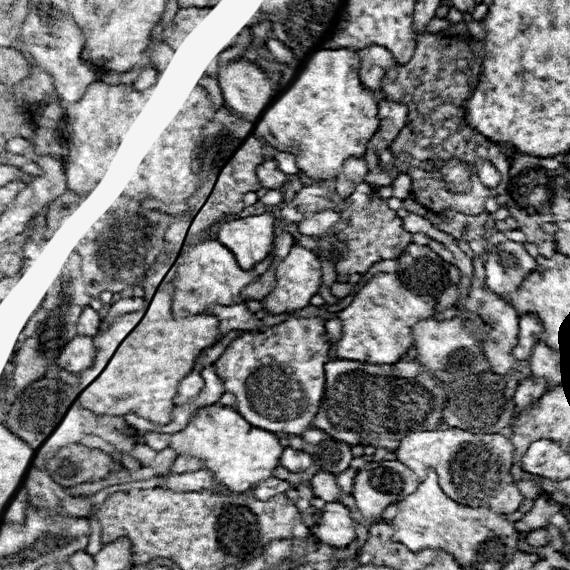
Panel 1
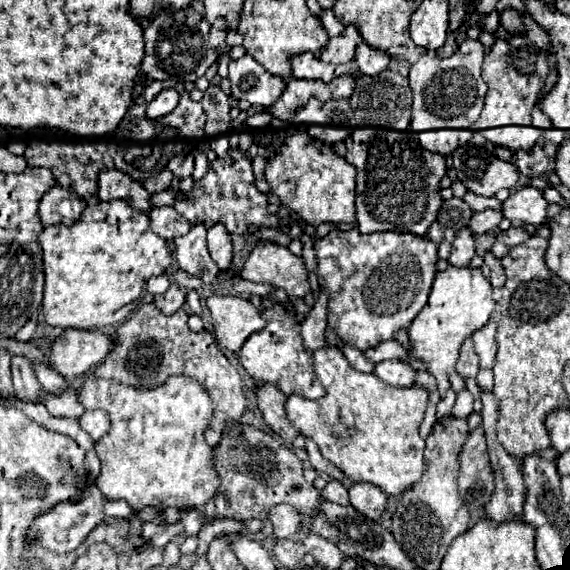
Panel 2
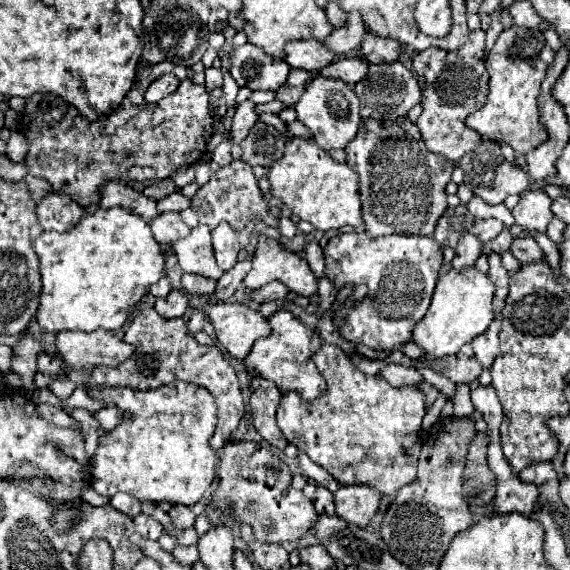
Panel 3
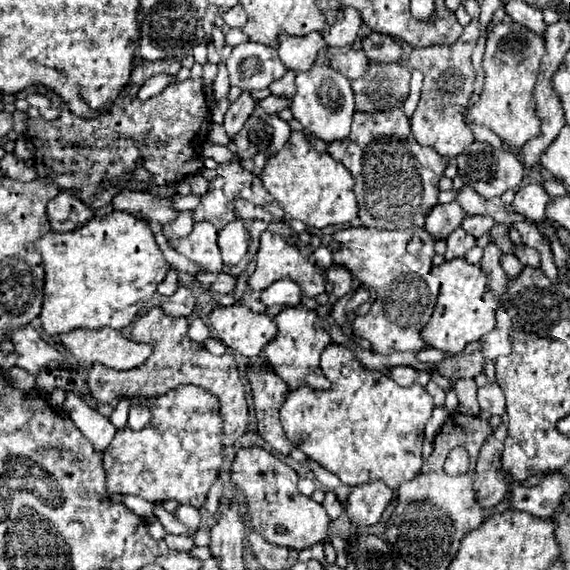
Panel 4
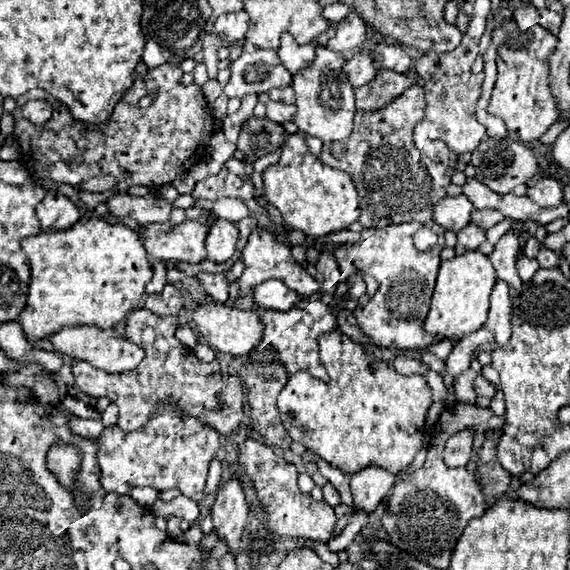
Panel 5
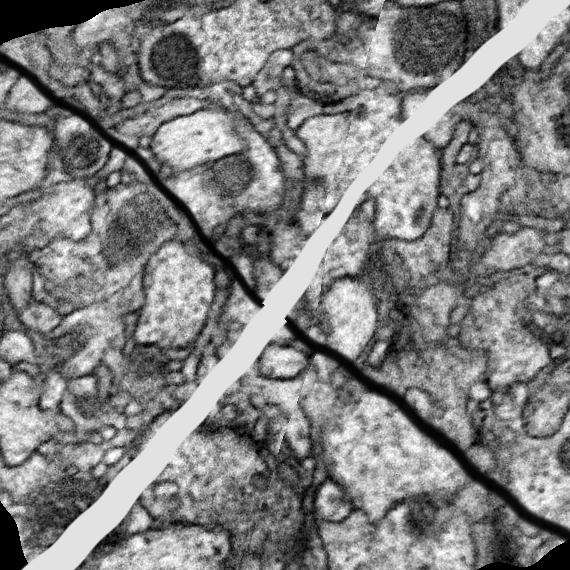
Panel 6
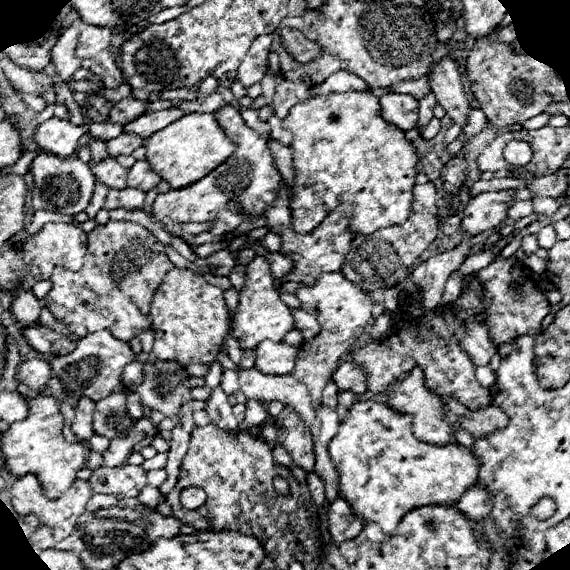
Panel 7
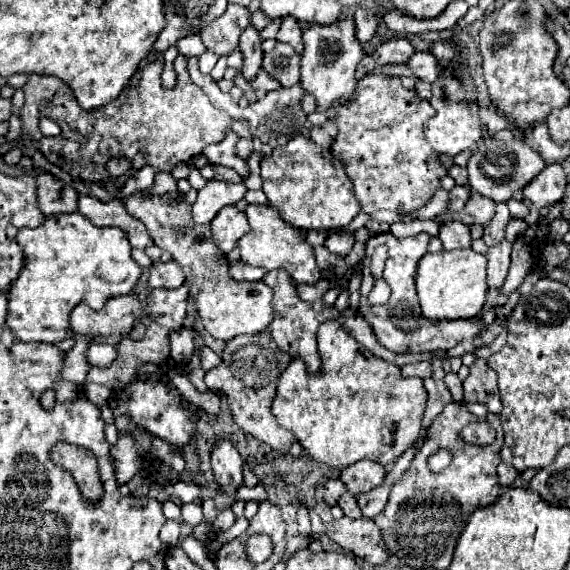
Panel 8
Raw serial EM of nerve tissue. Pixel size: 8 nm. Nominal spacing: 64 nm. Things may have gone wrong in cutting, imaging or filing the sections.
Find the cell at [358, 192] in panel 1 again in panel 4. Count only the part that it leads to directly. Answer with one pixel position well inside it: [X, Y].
[217, 206]

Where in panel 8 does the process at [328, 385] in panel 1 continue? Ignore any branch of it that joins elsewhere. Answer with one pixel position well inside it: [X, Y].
[381, 139]

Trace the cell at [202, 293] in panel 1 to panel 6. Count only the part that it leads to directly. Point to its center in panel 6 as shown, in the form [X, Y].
[336, 252]

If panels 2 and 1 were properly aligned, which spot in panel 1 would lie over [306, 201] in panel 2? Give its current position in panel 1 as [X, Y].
[362, 312]

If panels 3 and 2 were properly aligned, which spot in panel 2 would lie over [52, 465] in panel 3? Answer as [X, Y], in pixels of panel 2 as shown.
[50, 471]

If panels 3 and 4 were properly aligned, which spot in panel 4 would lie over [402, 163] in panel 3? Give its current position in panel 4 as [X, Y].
[395, 160]

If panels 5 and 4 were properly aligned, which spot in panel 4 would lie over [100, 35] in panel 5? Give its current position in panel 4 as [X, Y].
[98, 27]

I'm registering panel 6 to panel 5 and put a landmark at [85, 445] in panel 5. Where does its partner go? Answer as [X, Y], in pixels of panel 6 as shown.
[521, 400]

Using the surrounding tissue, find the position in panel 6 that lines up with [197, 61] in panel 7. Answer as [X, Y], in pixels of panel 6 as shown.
[213, 63]

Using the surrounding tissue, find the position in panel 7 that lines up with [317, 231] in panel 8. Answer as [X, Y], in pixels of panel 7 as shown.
[220, 288]

